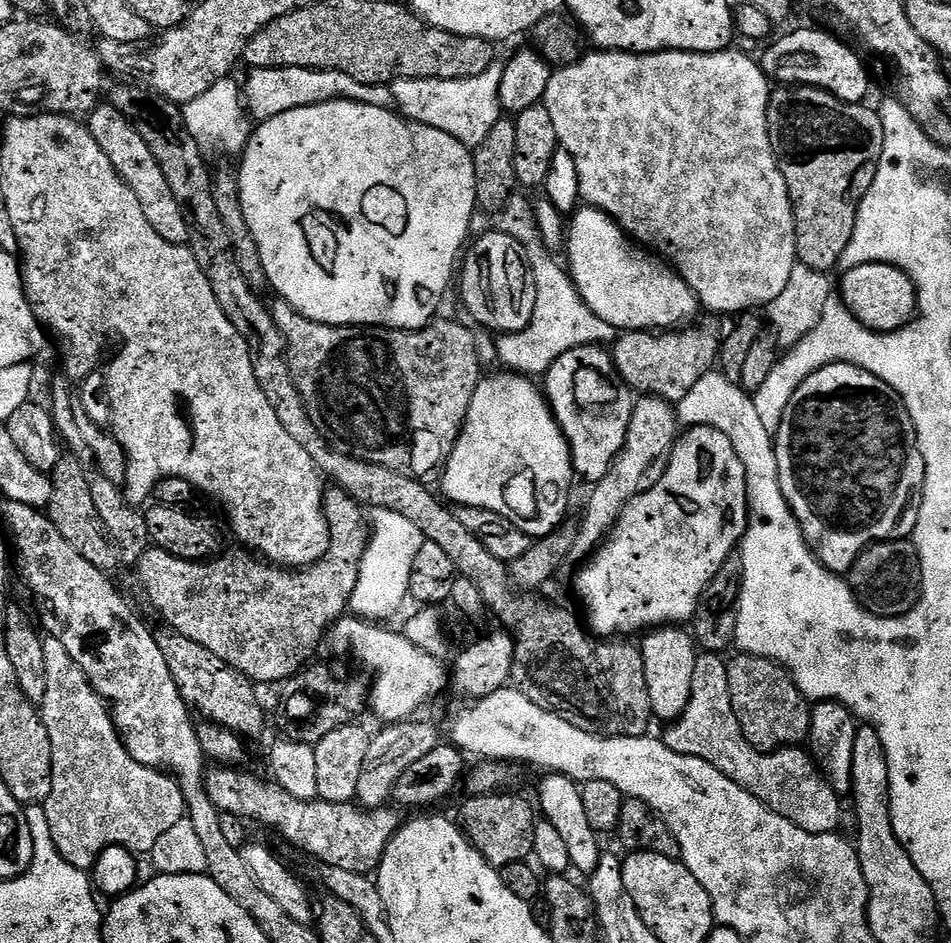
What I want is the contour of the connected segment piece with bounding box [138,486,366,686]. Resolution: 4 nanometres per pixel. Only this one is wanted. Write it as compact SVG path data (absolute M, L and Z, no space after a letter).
M332 486L325 491L324 517L332 530L332 564L321 562L303 570L285 570L247 551L225 551L207 562L180 560L166 550L151 546L142 555L138 565L140 584L153 610L168 623L165 625L171 631L190 638L190 642L198 642L198 646L206 646L210 654L222 658L222 662L248 677L253 685L276 684L279 680L284 682L301 671L304 651L314 647L320 635L328 627L329 631L349 611L366 543L366 516L360 512L363 512L361 505L342 489Z

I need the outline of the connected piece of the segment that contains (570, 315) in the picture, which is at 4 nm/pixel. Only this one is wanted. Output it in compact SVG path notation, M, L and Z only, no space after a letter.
M519 198L513 199L507 205L507 212L508 217L505 218L503 227L510 230L521 249L530 257L530 279L536 290L536 301L530 326L526 326L526 330L521 332L501 335L497 339L500 341L496 344L496 352L500 355L505 369L529 378L536 378L536 375L539 377L547 373L549 366L558 358L562 358L562 354L587 344L603 345L605 343L603 340L615 341L618 332L606 322L602 322L602 318L598 318L598 314L594 314L586 306L567 271L561 265L559 268L548 257L548 252L540 241L540 232L532 221L532 212L528 209L527 202Z

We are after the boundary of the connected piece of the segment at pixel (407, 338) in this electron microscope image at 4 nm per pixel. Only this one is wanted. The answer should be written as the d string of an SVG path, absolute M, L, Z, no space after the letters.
M433 319L432 323L424 328L418 328L414 332L403 330L393 330L390 328L374 328L371 326L349 326L337 328L330 324L307 325L308 332L312 335L312 340L306 333L300 332L296 336L296 348L289 347L286 352L286 359L290 369L292 380L298 386L302 394L302 402L310 414L310 418L316 423L316 428L324 435L325 440L337 448L339 452L344 452L348 456L353 456L356 460L364 460L368 464L386 466L403 476L413 478L428 478L432 471L439 469L447 461L448 455L452 453L452 447L456 445L456 440L460 436L460 429L464 426L464 419L468 413L468 403L472 401L474 390L482 379L480 372L480 356L476 353L476 340L459 324L456 320Z

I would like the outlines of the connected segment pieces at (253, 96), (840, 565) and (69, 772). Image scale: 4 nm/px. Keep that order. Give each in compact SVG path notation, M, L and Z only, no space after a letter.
M306 67L256 68L251 69L248 75L250 76L244 82L242 94L249 115L256 122L324 101L345 99L379 108L389 107L390 104L390 90L387 85L359 83L341 71L318 71Z
M830 364L807 376L790 398L784 411L782 426L775 434L774 442L780 446L778 468L784 468L784 484L781 488L788 488L788 496L792 496L792 502L789 505L792 508L792 514L800 512L800 518L797 522L808 540L808 547L815 552L817 560L824 565L827 571L847 574L851 572L854 562L869 544L895 540L901 534L907 533L904 532L907 528L909 531L910 524L909 521L908 524L904 521L904 515L907 514L911 504L913 507L918 493L924 487L924 456L920 453L919 446L916 445L912 420L904 405L900 403L887 384L883 384L877 376L870 374L865 368L852 364Z
M48 638L44 640L44 648L46 692L38 711L52 747L52 789L42 807L46 822L50 822L54 846L62 858L70 866L88 870L95 865L96 857L108 848L124 848L133 854L148 852L152 848L152 864L161 876L198 876L207 873L206 849L194 831L194 822L185 818L186 805L180 793L180 785L161 769L147 768L134 762L134 758L124 748L120 733L116 731L109 705L94 691L74 658L66 654L66 646L62 646L60 640Z

